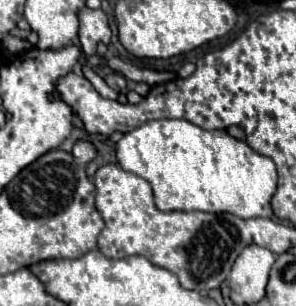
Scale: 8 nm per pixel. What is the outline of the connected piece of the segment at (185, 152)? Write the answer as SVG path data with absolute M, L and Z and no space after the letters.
M212 114L212 128L208 126L210 120L202 122L200 128L184 118L160 118L160 120L148 120L124 136L121 132L115 132L109 137L109 141L118 142L116 144L118 164L126 172L138 174L146 182L150 182L154 190L154 202L162 212L202 211L214 212L214 214L230 212L238 218L270 218L272 216L270 200L276 194L276 182L278 182L274 160L254 152L246 142L232 138L226 130L214 130L227 129L222 128L218 116Z

